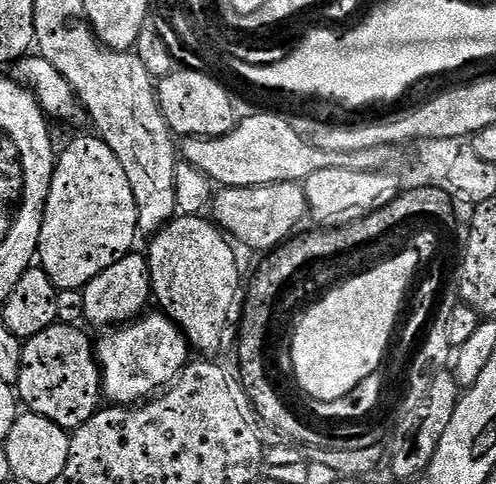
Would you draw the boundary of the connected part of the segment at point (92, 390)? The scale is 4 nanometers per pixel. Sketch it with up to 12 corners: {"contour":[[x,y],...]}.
{"contour":[[57,323],[27,338],[18,396],[75,431],[101,408],[94,341]]}

